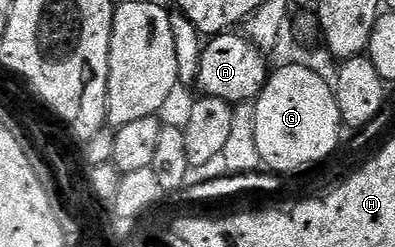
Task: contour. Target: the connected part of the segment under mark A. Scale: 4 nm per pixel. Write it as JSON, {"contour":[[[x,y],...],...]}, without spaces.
{"contour":[[[228,32],[214,35],[202,47],[202,52],[197,86],[203,89],[204,95],[219,97],[232,104],[254,103],[269,77],[269,58],[264,51],[242,33]]]}

